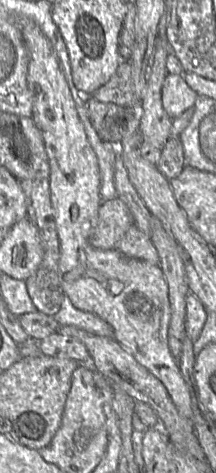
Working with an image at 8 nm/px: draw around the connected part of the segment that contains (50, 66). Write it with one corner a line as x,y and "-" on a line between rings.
18,19
17,25
22,32
29,56
27,85
33,97
32,119
42,132
50,164
49,186
60,240
59,276
64,292
76,308
94,313
112,326
113,338
164,384
180,416
193,422
190,388
168,343
171,308
168,284
163,271
159,265
128,257
116,248
103,250
89,243
91,229
103,202
98,159
87,138
71,90
50,41
31,19

